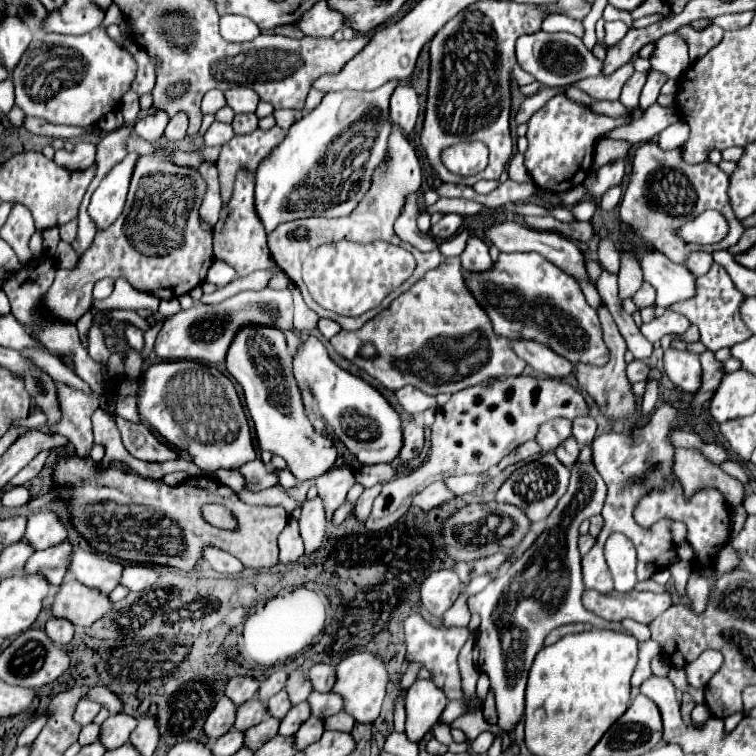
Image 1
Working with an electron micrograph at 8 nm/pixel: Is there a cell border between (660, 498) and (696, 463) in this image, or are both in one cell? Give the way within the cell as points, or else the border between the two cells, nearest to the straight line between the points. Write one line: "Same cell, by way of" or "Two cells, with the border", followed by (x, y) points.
Two cells, with the border (673, 477), (681, 482), (684, 494), (688, 498), (701, 489), (718, 489), (725, 496), (732, 510)

